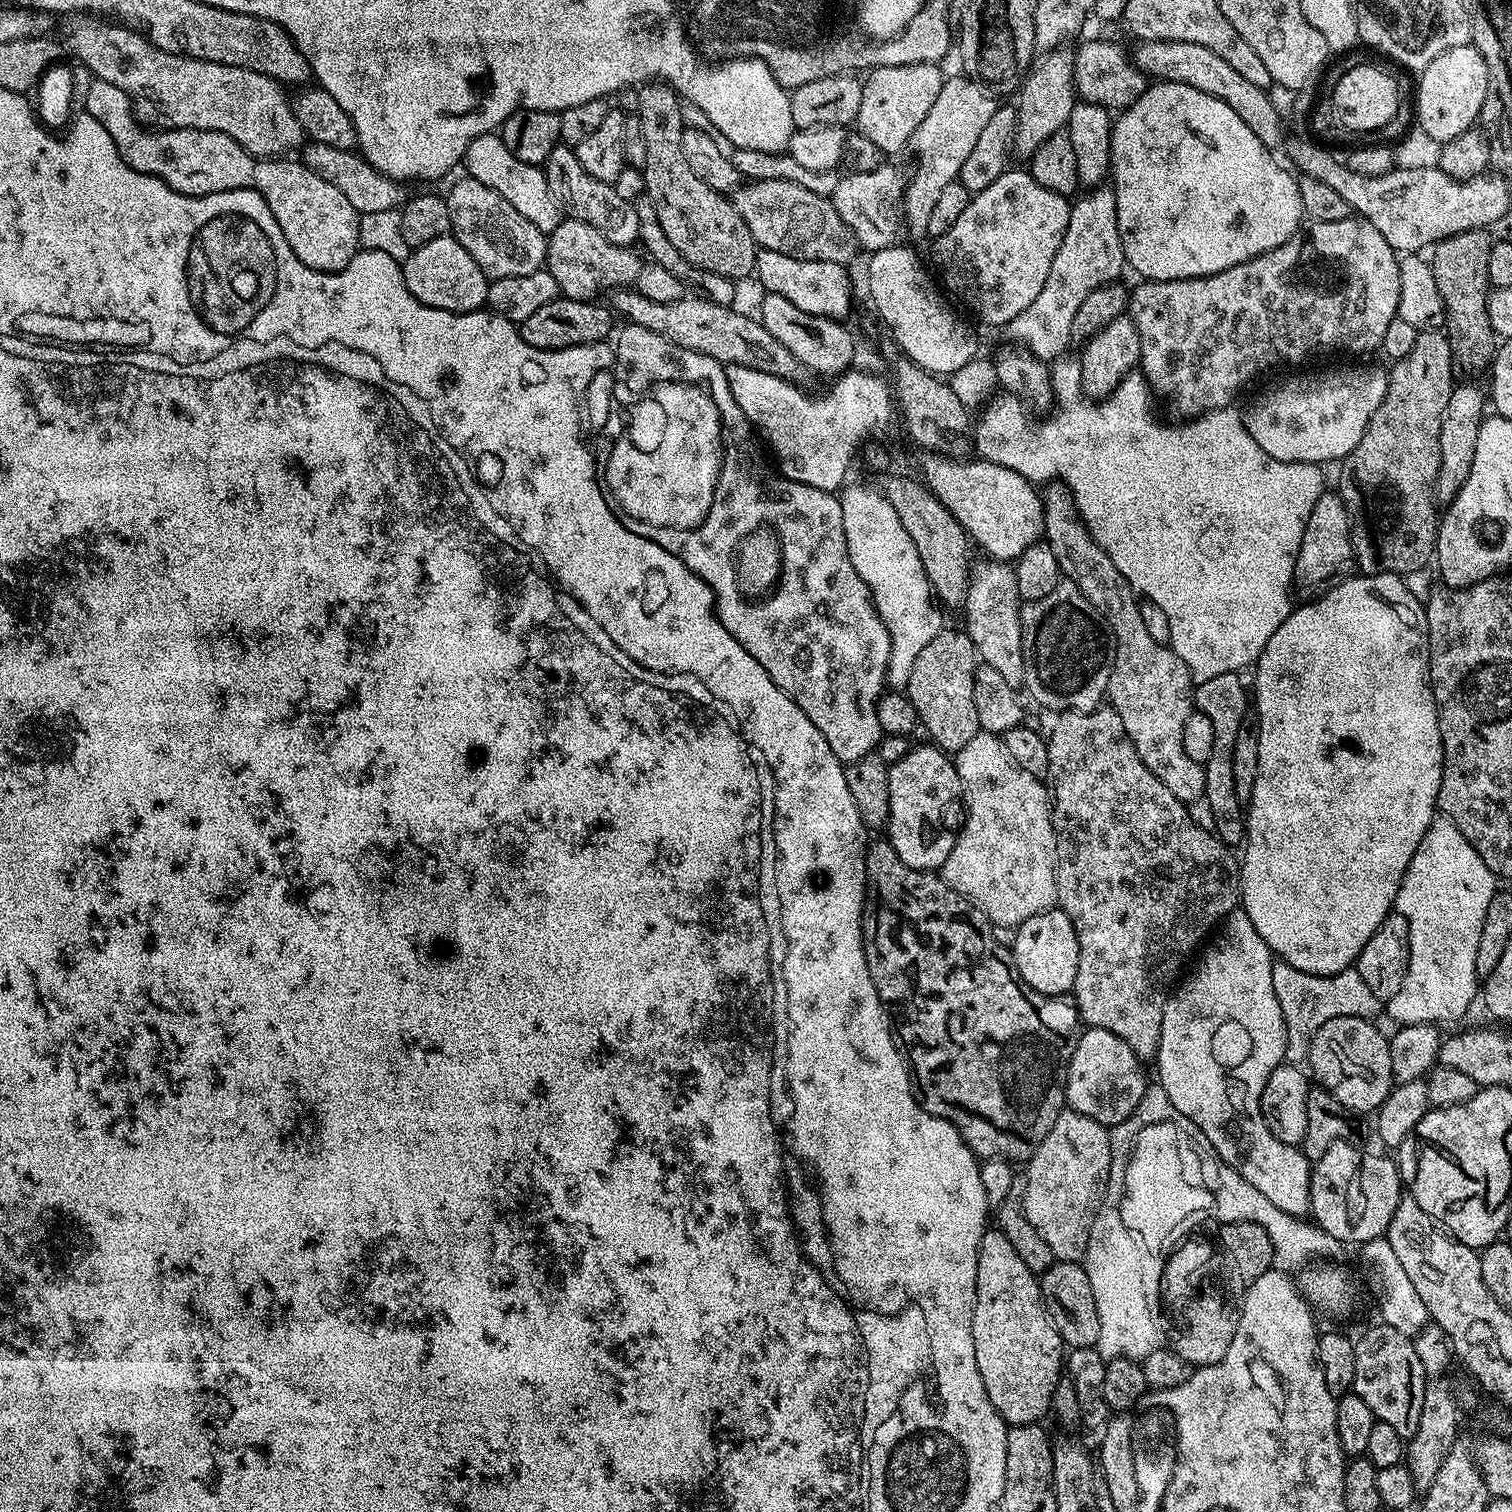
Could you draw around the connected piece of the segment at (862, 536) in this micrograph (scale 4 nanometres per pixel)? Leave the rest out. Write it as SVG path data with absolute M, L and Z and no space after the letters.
M848 488L839 493L842 506L842 526L846 530L846 546L850 554L849 564L858 570L865 589L872 593L872 601L880 620L890 634L892 653L888 663L886 684L892 690L907 689L910 670L914 662L942 624L932 620L934 593L931 584L924 579L922 558L916 556L916 547L906 534L906 526L898 520L898 513L884 493L872 488Z

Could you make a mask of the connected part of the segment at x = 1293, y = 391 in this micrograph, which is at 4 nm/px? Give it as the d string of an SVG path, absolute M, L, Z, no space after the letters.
M1368 364L1365 368L1344 368L1341 372L1328 372L1325 376L1308 376L1305 380L1300 376L1292 376L1289 380L1282 381L1277 388L1272 388L1269 392L1262 393L1253 402L1248 416L1246 412L1246 427L1250 438L1254 438L1254 442L1258 442L1258 446L1262 446L1262 450L1266 450L1266 454L1270 454L1270 458L1274 458L1278 462L1328 466L1331 460L1336 460L1335 462L1343 461L1344 457L1351 456L1352 451L1358 446L1358 442L1362 442L1362 434L1366 430L1366 426L1370 422L1374 410L1378 410L1378 406L1382 406L1382 398L1386 398L1386 390L1388 389L1388 373L1389 369L1387 367L1379 368L1376 364Z

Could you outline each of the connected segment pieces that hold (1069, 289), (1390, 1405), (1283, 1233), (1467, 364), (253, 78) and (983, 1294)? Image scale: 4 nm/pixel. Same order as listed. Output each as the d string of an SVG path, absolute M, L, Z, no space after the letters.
M1101 186L1085 191L1083 195L1072 204L1066 234L1062 238L1062 246L1058 246L1058 254L1054 254L1050 278L1046 278L1042 294L1038 294L1038 298L1034 298L1034 302L1030 302L1030 306L1026 306L1026 310L1022 310L1022 314L1018 314L1018 318L1006 326L1006 332L1016 339L1013 341L1017 345L1045 362L1059 357L1068 339L1073 339L1074 314L1078 314L1078 306L1082 306L1086 294L1098 290L1098 286L1103 284L1119 281L1120 271L1126 268L1118 234L1115 191L1111 187Z
M1376 1322L1355 1341L1354 1382L1352 1391L1370 1406L1377 1420L1394 1426L1398 1434L1411 1438L1418 1430L1418 1414L1422 1414L1422 1398L1426 1387L1426 1373L1415 1352L1413 1337L1399 1333L1383 1322Z
M1216 1152L1206 1161L1208 1168L1208 1181L1206 1187L1213 1194L1212 1208L1219 1219L1221 1225L1228 1223L1257 1223L1266 1234L1270 1236L1270 1242L1273 1243L1273 1258L1275 1267L1281 1272L1295 1274L1301 1268L1319 1261L1321 1258L1340 1258L1343 1252L1346 1252L1345 1245L1340 1243L1338 1238L1326 1234L1315 1223L1299 1216L1286 1214L1286 1210L1278 1210L1270 1198L1258 1194L1242 1174L1238 1174Z
M1484 230L1475 232L1463 232L1457 236L1451 236L1445 240L1439 240L1431 249L1430 263L1434 282L1438 282L1438 294L1444 303L1444 322L1443 327L1446 329L1446 335L1452 354L1457 365L1460 364L1468 372L1480 372L1491 365L1496 356L1498 347L1498 337L1496 331L1490 326L1490 314L1488 313L1488 294L1490 285L1488 275L1486 274L1490 250L1494 243L1493 237L1488 237L1489 233Z
M92 22L96 24L80 24L72 32L68 44L72 52L89 68L95 79L105 80L118 86L129 98L137 101L149 100L164 111L169 125L178 128L197 128L198 130L214 130L234 138L234 142L248 151L251 156L261 158L280 158L292 152L305 143L304 127L292 109L292 100L285 89L271 76L263 76L238 66L226 66L209 60L195 60L189 56L179 56L161 48L155 48L147 35L121 26L116 22Z
M996 1226L989 1227L985 1231L980 1243L980 1249L978 1250L976 1305L974 1306L972 1329L974 1330L974 1358L978 1362L978 1374L982 1374L982 1386L986 1386L986 1394L990 1398L992 1405L998 1410L998 1414L1004 1419L1004 1423L1009 1426L1015 1426L1017 1424L1035 1424L1043 1421L1043 1416L1046 1414L1049 1415L1052 1406L1052 1395L1062 1375L1062 1365L1066 1360L1066 1348L1061 1341L1058 1330L1052 1326L1052 1322L1048 1318L1048 1311L1044 1308L1044 1300L1040 1296L1040 1282L1037 1273L1032 1272L1030 1266L1026 1266L1026 1262L1022 1262L1022 1258L1018 1258L1018 1254L1014 1251L1014 1245L1010 1242L1010 1238L1006 1238L1006 1234L1002 1234L999 1227Z

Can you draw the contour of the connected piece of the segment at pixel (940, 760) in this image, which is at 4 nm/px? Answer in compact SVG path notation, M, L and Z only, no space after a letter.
M935 746L927 747L910 749L888 769L890 814L886 839L906 866L940 870L946 858L950 858L950 850L956 841L956 832L944 815L955 800L957 803L961 799L962 785L953 757Z

